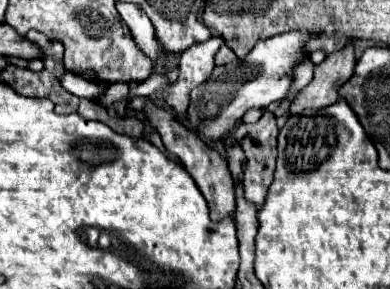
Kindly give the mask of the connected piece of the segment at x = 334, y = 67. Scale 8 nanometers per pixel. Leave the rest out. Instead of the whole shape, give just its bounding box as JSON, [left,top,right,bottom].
[290,45,356,115]

